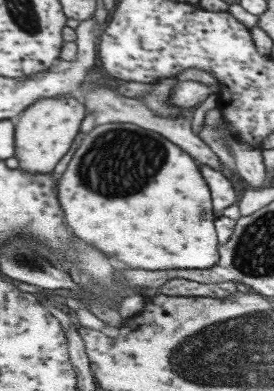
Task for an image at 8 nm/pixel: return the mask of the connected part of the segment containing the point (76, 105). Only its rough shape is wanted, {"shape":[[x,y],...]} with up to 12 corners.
{"shape":[[41,98],[16,124],[16,157],[47,173],[69,153],[87,106]]}

